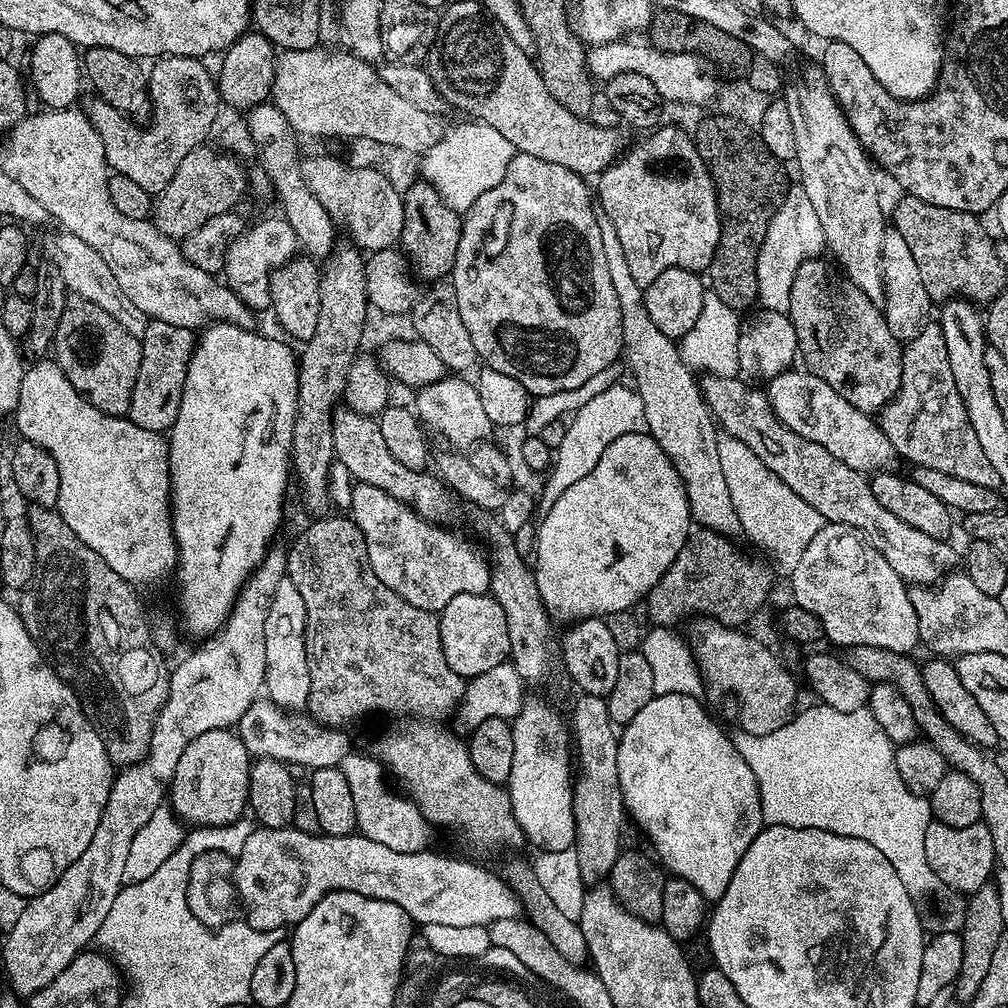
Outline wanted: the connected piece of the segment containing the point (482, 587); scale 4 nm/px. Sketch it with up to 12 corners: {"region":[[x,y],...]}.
{"region":[[353,483],[370,566],[443,612],[492,587],[490,560],[378,486]]}

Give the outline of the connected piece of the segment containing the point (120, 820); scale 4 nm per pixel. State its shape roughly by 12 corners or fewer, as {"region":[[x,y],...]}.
{"region":[[273,547],[228,620],[168,677],[148,753],[121,767],[90,846],[7,929],[41,992],[95,939],[182,750],[261,695]]}

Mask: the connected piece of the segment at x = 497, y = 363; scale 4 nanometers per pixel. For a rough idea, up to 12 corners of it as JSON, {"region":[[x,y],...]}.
{"region":[[516,152],[450,273],[535,398],[624,351],[585,177]]}

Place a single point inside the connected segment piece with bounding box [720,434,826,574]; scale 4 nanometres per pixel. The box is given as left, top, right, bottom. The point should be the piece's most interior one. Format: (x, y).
(770, 513)

